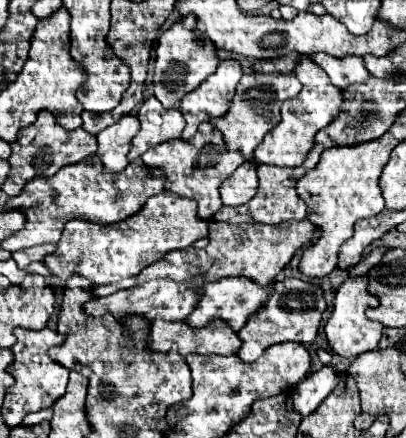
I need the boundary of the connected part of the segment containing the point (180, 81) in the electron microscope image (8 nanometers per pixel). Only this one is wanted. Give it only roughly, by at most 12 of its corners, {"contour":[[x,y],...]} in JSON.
{"contour":[[194,18],[160,36],[154,96],[176,104],[218,68]]}

